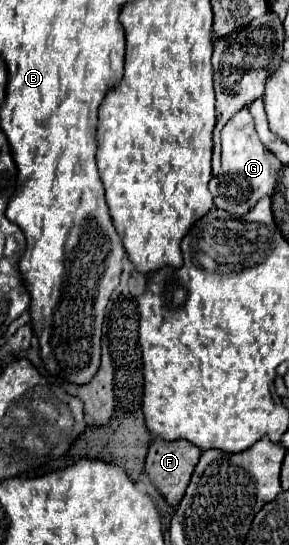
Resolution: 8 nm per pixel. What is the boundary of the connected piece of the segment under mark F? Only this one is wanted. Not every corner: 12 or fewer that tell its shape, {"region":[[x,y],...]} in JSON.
{"region":[[156,439],[146,475],[178,507],[200,449]]}

